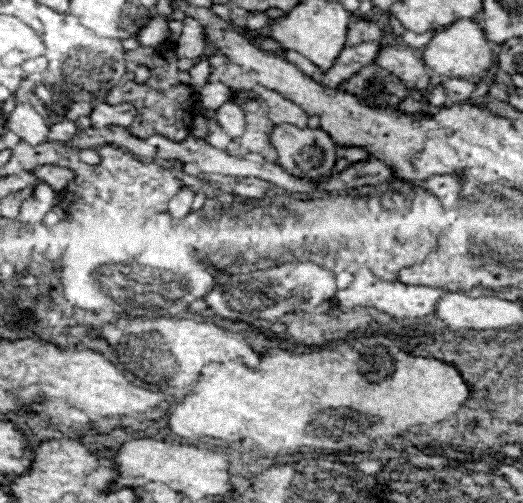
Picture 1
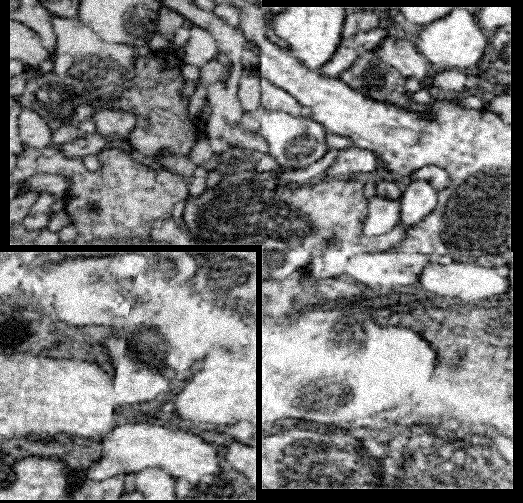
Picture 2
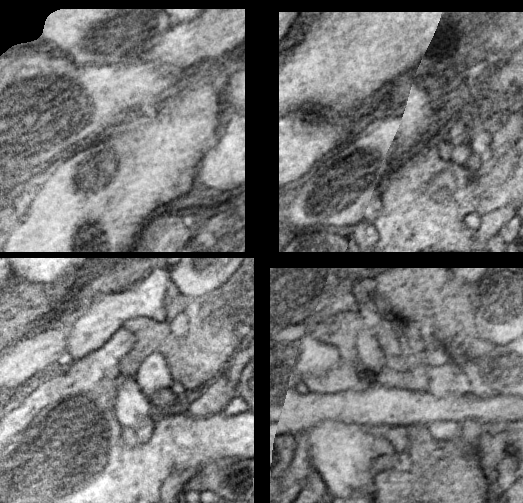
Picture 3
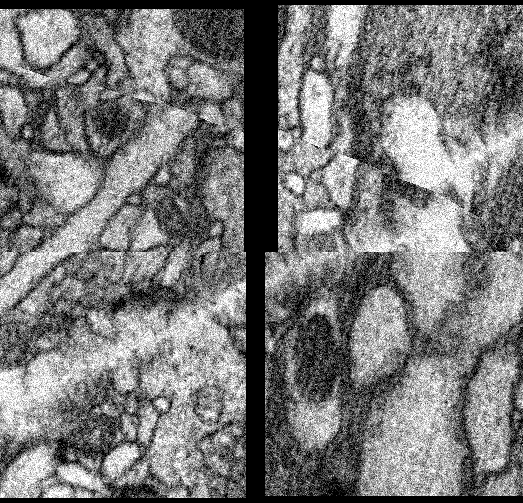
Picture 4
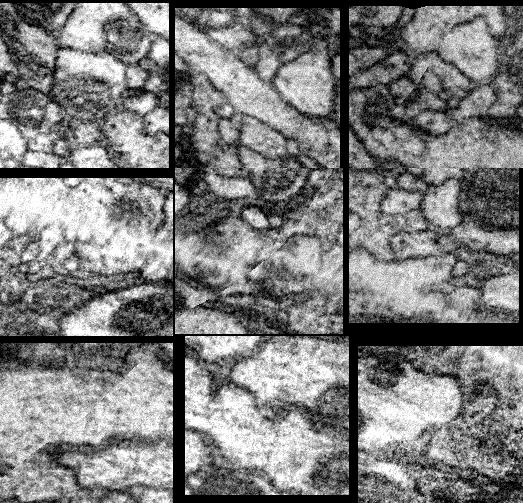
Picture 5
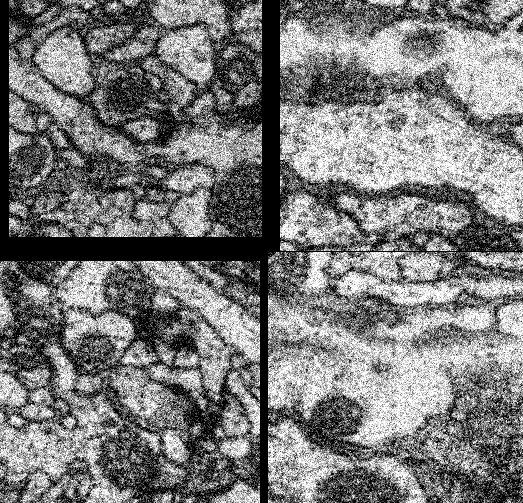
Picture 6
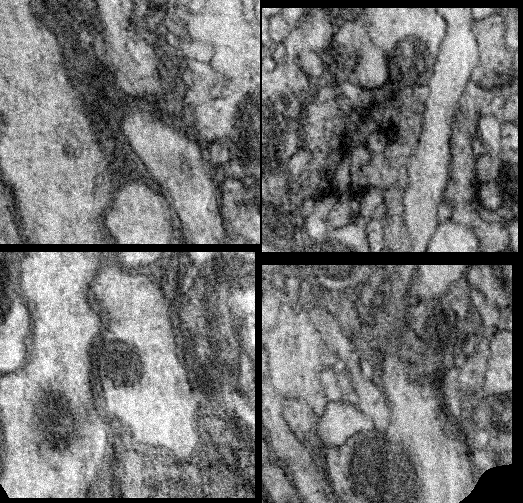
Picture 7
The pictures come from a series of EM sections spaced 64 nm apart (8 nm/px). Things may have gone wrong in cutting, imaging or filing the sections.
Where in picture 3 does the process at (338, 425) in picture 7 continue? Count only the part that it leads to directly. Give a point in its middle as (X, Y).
(131, 405)

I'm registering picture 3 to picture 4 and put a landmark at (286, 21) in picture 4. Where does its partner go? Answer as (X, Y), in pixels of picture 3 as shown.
(54, 408)

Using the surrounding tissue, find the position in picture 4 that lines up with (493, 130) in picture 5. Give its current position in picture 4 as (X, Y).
(132, 22)

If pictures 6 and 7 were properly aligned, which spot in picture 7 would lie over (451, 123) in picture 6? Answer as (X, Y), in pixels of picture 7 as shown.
(92, 200)

